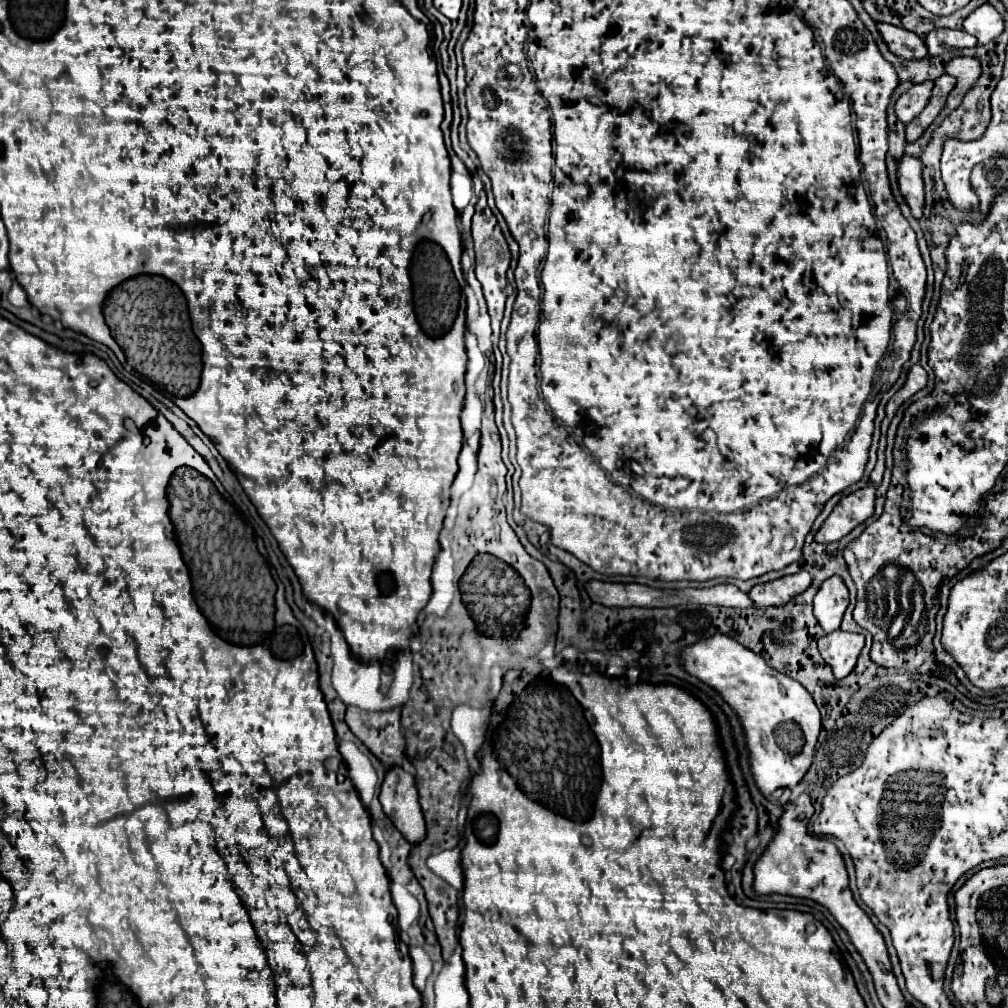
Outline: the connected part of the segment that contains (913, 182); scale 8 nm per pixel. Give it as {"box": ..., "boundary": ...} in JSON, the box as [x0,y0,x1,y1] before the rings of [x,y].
{"box":[898,156,924,218],"boundary":[[[904,156],[898,162],[898,182],[900,192],[908,200],[912,214],[920,218],[924,214],[924,178],[922,178],[922,162],[912,156]]]}

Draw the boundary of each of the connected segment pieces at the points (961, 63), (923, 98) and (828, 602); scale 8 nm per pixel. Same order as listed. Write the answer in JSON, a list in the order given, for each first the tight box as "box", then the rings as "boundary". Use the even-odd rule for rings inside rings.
[{"box":[930,56,982,132],"boundary":[[[960,56],[960,58],[954,58],[946,64],[946,74],[954,76],[958,82],[956,82],[956,88],[950,92],[948,96],[948,102],[944,106],[944,110],[938,114],[938,118],[934,120],[934,124],[930,126],[930,130],[934,132],[942,122],[944,118],[948,118],[948,114],[952,110],[956,110],[962,102],[962,98],[966,96],[966,92],[974,86],[974,82],[978,82],[980,74],[982,74],[982,66],[976,58],[966,58],[966,56]]]},{"box":[896,80,934,124],"boundary":[[[930,80],[922,82],[922,84],[914,84],[896,102],[896,116],[904,124],[908,124],[910,120],[914,120],[926,108],[926,104],[930,100],[930,94],[932,94],[932,88],[934,88],[934,82],[930,82]]]},{"box":[814,576,848,632],"boundary":[[[832,576],[822,582],[814,596],[814,616],[824,632],[840,628],[842,616],[848,608],[848,588],[840,576]]]}]

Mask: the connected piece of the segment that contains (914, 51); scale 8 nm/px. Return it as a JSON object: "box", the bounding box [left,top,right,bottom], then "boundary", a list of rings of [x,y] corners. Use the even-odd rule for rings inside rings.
{"box":[878,24,928,60],"boundary":[[[878,24],[878,30],[894,54],[898,54],[906,60],[928,58],[926,42],[918,34],[908,32],[904,28],[898,28],[898,26],[892,26],[892,24]]]}

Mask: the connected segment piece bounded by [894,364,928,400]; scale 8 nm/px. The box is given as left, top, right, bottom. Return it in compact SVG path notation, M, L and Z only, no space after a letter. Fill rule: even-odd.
M916 364L916 366L912 366L910 368L910 372L908 372L908 380L906 380L906 384L904 384L904 388L902 390L898 390L896 392L896 400L908 400L910 396L914 396L916 392L920 392L922 388L926 388L926 384L928 384L928 374L926 374L926 370L920 366L920 364Z

